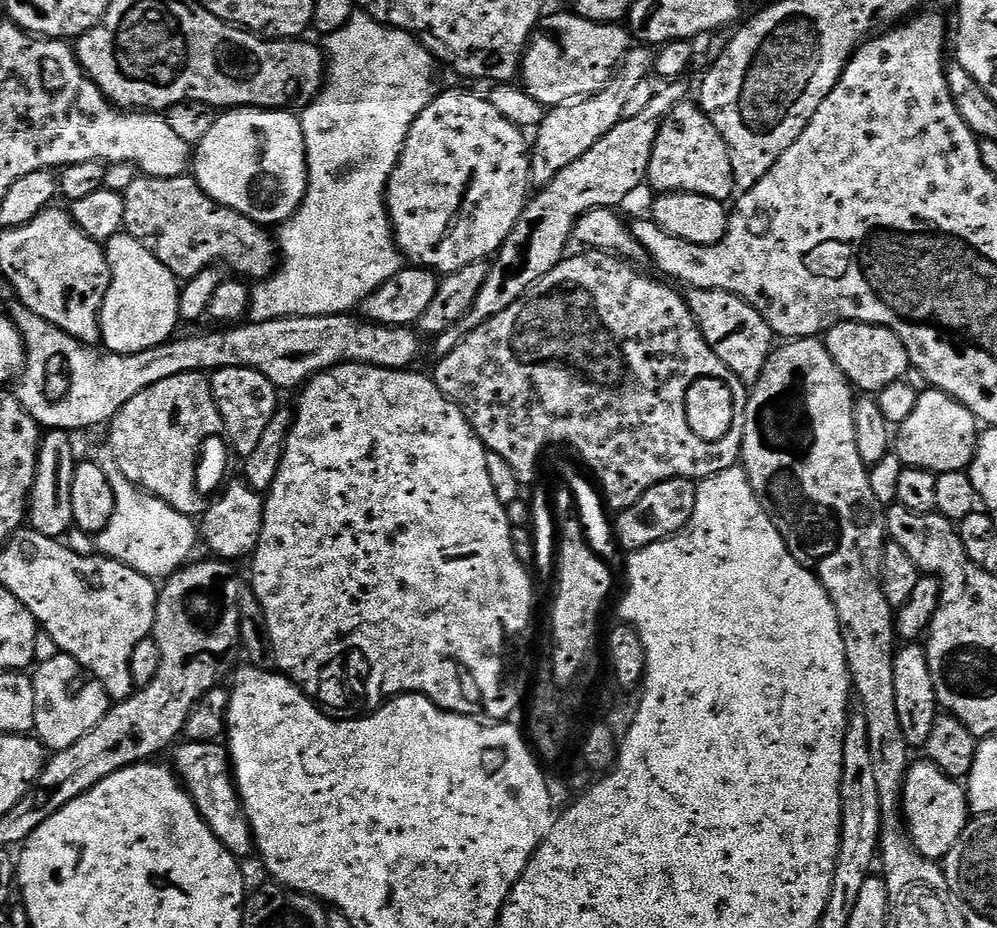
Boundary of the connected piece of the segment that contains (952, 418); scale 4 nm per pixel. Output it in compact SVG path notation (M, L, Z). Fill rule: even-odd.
M931 390L920 394L914 414L898 425L894 436L894 454L906 468L921 468L937 474L962 472L976 456L977 439L976 415L945 392Z

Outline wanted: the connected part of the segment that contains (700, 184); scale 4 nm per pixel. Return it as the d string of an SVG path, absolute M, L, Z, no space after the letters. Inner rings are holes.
M683 102L674 106L670 114L662 122L658 130L658 138L654 142L654 154L650 158L647 183L653 184L657 193L665 192L689 192L706 198L714 198L721 202L733 199L732 192L737 191L736 175L732 169L732 155L728 149L728 143L720 137L720 131L710 122L710 118L704 113L699 103Z

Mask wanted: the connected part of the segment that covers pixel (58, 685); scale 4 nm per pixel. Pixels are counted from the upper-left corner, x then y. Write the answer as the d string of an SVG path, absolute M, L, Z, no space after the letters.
M55 654L40 669L35 669L32 681L34 682L34 735L49 753L66 750L66 746L74 746L82 734L94 730L98 722L105 716L110 707L110 701L104 687L95 676L81 666L77 660L63 654Z

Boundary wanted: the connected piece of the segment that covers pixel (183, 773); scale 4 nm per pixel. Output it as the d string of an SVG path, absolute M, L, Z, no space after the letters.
M202 741L180 742L171 749L171 767L180 778L180 783L188 789L194 806L198 806L198 814L210 826L214 838L230 850L230 854L237 858L253 855L254 841L252 827L248 815L244 812L244 803L236 793L236 782L232 775L232 766L228 759L228 749L223 743L204 743Z

